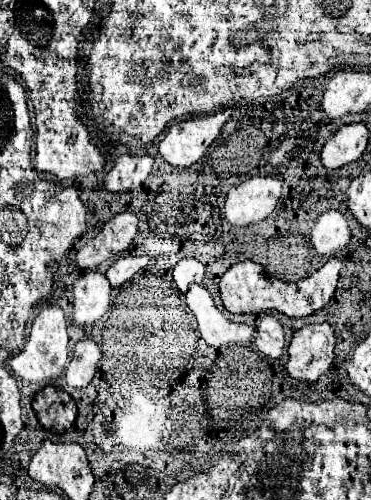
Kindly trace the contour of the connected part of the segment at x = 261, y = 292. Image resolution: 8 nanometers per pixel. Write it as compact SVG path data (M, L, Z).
M328 259L322 267L318 267L312 275L292 283L292 281L282 281L276 279L272 275L268 275L268 271L254 263L254 261L242 261L232 265L220 279L220 297L224 307L230 313L262 313L266 309L276 309L288 317L306 317L318 309L322 309L334 295L336 291L336 283L338 283L338 275L342 269L342 261L340 259Z

